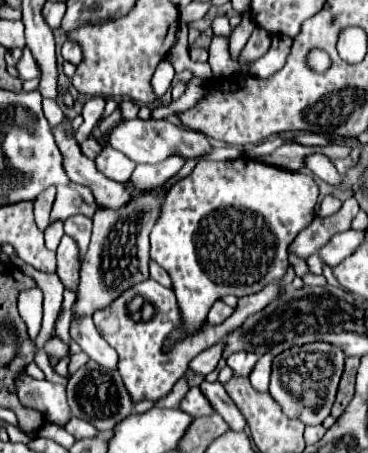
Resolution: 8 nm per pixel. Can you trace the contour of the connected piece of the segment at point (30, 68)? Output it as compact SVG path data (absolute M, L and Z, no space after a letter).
M24 47L24 52L28 52L26 56L22 56L22 64L18 64L18 70L20 70L20 78L22 80L28 80L28 78L38 78L38 64L34 64L34 56L30 56L30 50L28 47Z

